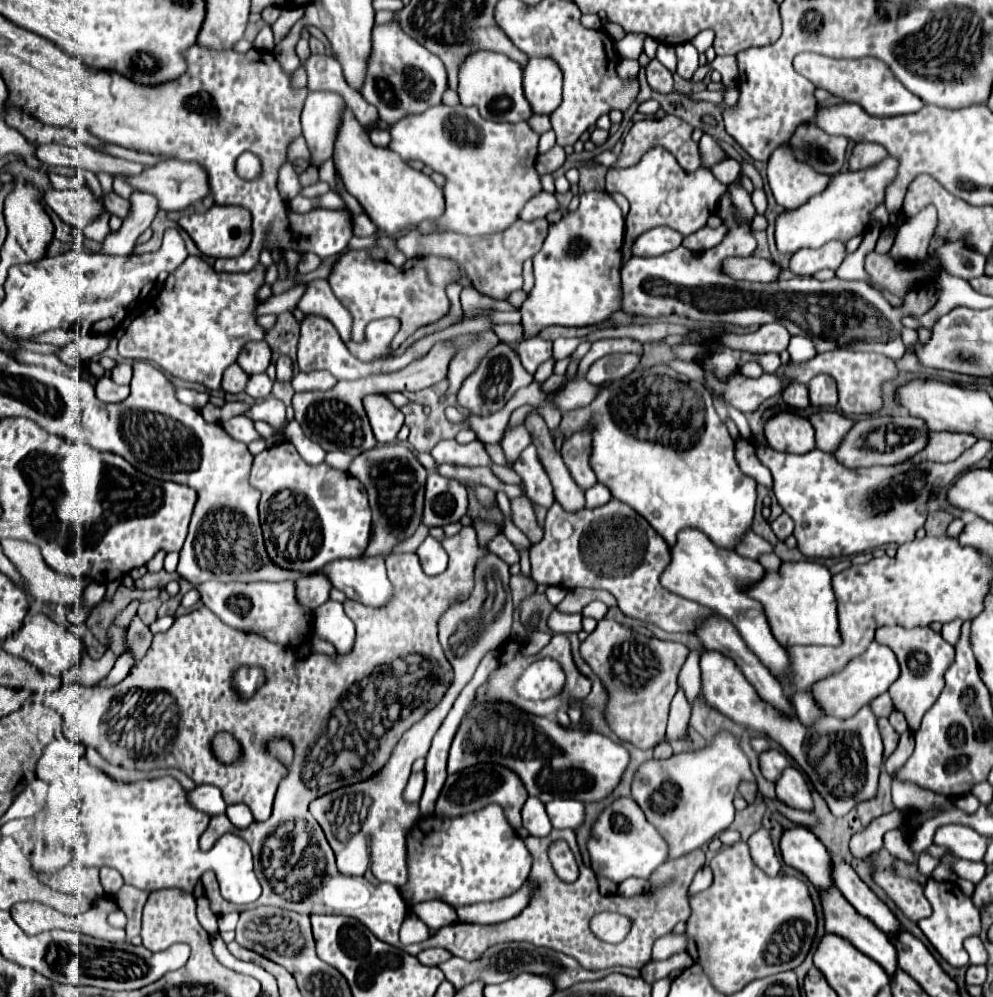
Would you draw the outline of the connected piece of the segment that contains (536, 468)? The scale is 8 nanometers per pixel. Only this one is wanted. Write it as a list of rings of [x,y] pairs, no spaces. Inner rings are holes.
[[[529,445],[521,455],[519,459],[515,461],[513,469],[519,473],[519,477],[523,479],[525,483],[525,491],[527,491],[527,497],[533,501],[533,503],[539,503],[543,507],[551,507],[551,503],[555,501],[553,499],[553,489],[551,489],[551,481],[537,457],[537,449],[535,445]]]

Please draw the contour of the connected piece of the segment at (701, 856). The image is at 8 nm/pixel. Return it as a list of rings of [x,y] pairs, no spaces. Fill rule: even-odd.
[[[553,829],[549,837],[527,837],[525,845],[533,855],[533,869],[531,875],[533,879],[539,881],[539,889],[535,893],[535,897],[531,899],[531,903],[521,911],[521,915],[505,921],[505,923],[495,923],[495,925],[473,925],[473,933],[471,933],[471,925],[467,923],[455,923],[453,927],[453,937],[455,943],[451,941],[451,949],[457,951],[459,957],[463,959],[477,959],[487,947],[489,947],[489,935],[491,935],[491,945],[495,943],[505,943],[505,941],[527,941],[533,943],[537,947],[549,947],[553,951],[565,953],[573,959],[577,959],[583,967],[597,971],[599,967],[611,967],[611,965],[623,965],[623,967],[635,967],[635,969],[643,969],[649,961],[651,961],[651,947],[653,943],[673,931],[673,927],[687,919],[691,915],[689,909],[689,901],[687,901],[687,889],[691,885],[691,879],[695,877],[695,873],[705,865],[705,853],[701,849],[695,849],[683,857],[671,859],[667,863],[663,863],[657,873],[651,875],[649,883],[667,883],[661,891],[653,891],[653,893],[641,893],[637,897],[621,897],[621,895],[601,895],[599,893],[599,885],[595,879],[595,873],[583,865],[581,861],[581,853],[579,853],[579,869],[581,875],[575,883],[565,883],[561,881],[555,871],[551,861],[547,859],[547,855],[543,851],[549,851],[549,845],[555,841],[567,841],[567,843],[577,843],[575,839],[575,831],[573,829]],[[603,911],[613,911],[613,913],[621,913],[625,917],[629,917],[633,921],[629,935],[613,945],[613,943],[605,943],[601,939],[597,939],[593,935],[593,931],[589,929],[589,921],[593,919],[593,915],[603,913]]]

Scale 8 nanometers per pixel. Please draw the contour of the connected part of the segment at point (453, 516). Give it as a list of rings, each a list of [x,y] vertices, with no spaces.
[[[429,473],[423,511],[423,523],[427,527],[457,523],[463,515],[467,515],[467,507],[469,499],[463,483],[457,479],[441,477],[439,473]]]

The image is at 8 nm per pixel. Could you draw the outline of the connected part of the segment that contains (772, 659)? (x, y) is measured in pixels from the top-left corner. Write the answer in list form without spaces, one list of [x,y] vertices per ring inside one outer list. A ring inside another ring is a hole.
[[[683,529],[677,537],[677,545],[671,547],[671,563],[661,575],[661,585],[685,599],[711,607],[713,611],[717,611],[719,617],[731,621],[739,631],[741,639],[745,641],[745,645],[759,657],[759,661],[773,673],[773,677],[785,679],[789,683],[791,657],[787,649],[781,647],[779,641],[773,637],[763,605],[747,595],[747,589],[753,587],[757,581],[761,581],[763,575],[765,569],[759,561],[745,559],[735,551],[715,547],[709,541],[709,537],[705,537],[697,529]]]

